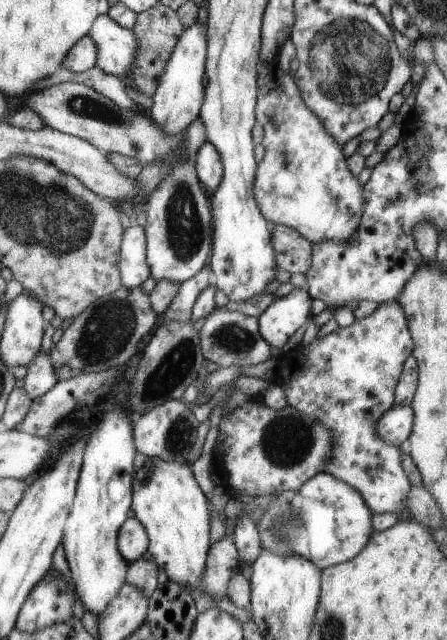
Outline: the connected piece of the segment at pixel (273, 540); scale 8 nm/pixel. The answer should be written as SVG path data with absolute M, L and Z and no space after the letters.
M319 472L309 478L298 490L287 490L276 495L276 500L264 510L262 518L256 522L260 532L260 544L274 554L294 554L310 560L316 568L323 571L325 568L338 565L353 559L366 548L371 534L373 513L368 508L363 495L347 482L326 472Z

